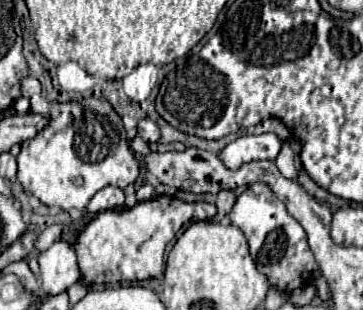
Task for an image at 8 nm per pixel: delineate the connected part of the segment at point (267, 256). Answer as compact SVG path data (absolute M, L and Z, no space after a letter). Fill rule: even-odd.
M251 184L243 190L229 214L229 220L233 226L243 230L257 270L269 278L273 288L291 294L295 288L301 288L311 280L317 264L309 250L305 230L293 216L289 216L285 204L265 184Z

